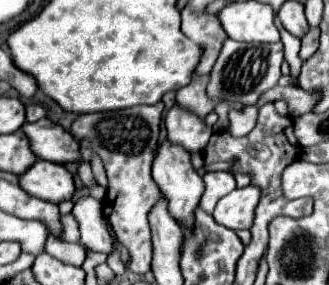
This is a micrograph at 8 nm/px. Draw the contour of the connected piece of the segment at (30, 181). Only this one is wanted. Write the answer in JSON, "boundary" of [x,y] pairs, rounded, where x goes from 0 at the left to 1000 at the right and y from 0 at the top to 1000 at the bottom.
{"boundary":[[[112,561],[76,611],[64,611],[58,639],[76,674],[161,716],[216,702],[228,674],[222,611],[191,575],[143,561]]]}

